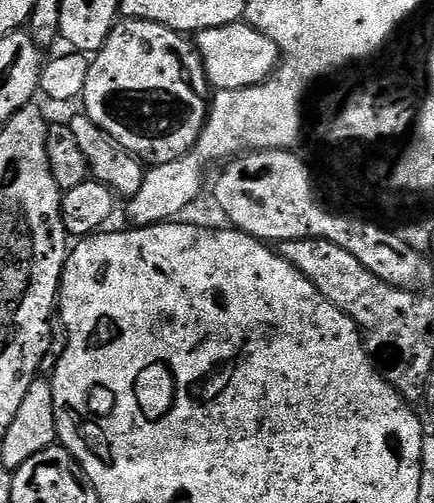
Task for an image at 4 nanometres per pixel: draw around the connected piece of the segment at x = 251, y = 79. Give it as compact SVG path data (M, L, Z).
M245 21L200 31L194 36L193 42L203 62L207 82L215 91L245 89L264 83L275 74L281 62L277 44Z

